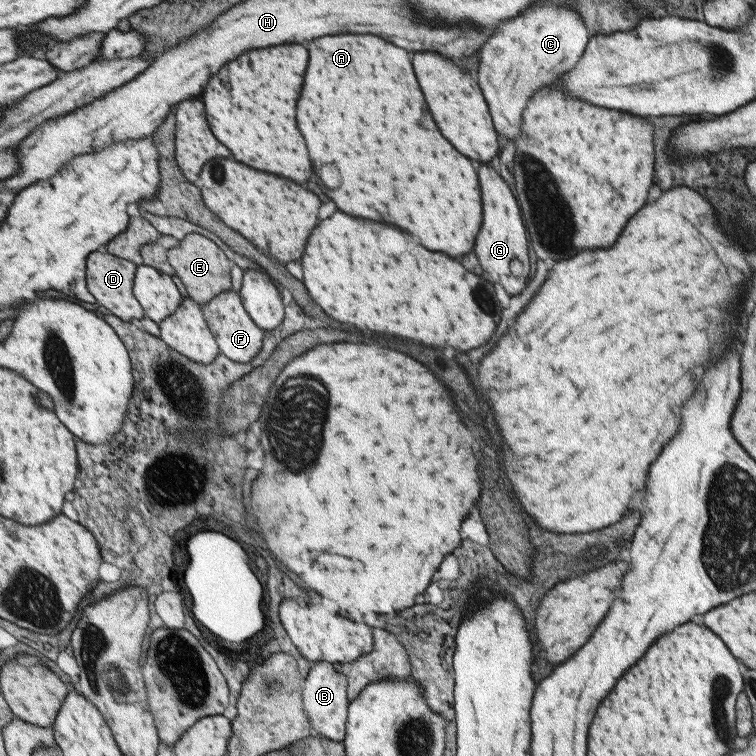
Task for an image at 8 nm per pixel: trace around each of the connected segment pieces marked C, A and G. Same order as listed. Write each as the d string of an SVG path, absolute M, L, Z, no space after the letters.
M532 3L529 7L520 11L520 14L513 18L502 21L497 28L497 32L489 38L489 44L485 44L479 50L479 68L477 68L477 80L481 80L480 88L485 100L489 102L494 124L497 132L501 133L503 140L516 140L521 132L521 113L529 99L540 88L555 82L560 78L559 74L564 74L581 58L585 45L591 34L587 28L581 24L581 18L577 12L571 8L565 8L559 4Z
M371 34L323 36L321 40L311 40L307 48L309 76L305 76L301 88L301 112L297 112L297 120L301 120L301 134L309 140L317 174L325 164L339 166L335 172L341 184L335 188L333 184L321 184L325 196L329 196L341 212L405 228L405 232L417 236L417 240L433 252L445 252L447 256L467 254L473 248L481 224L477 174L473 164L461 156L433 124L407 52Z
M481 166L481 188L485 188L485 228L481 228L481 236L477 236L477 248L473 248L481 270L485 272L481 276L491 284L501 284L509 296L519 294L525 286L525 280L529 278L526 226L523 226L521 206L515 202L511 190L493 168Z

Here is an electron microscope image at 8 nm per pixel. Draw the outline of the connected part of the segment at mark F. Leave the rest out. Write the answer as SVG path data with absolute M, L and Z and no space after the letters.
M220 292L207 304L202 305L206 323L213 332L217 340L220 354L224 354L229 360L237 361L238 363L249 362L261 351L264 331L258 327L248 315L242 304L242 298L238 292Z

